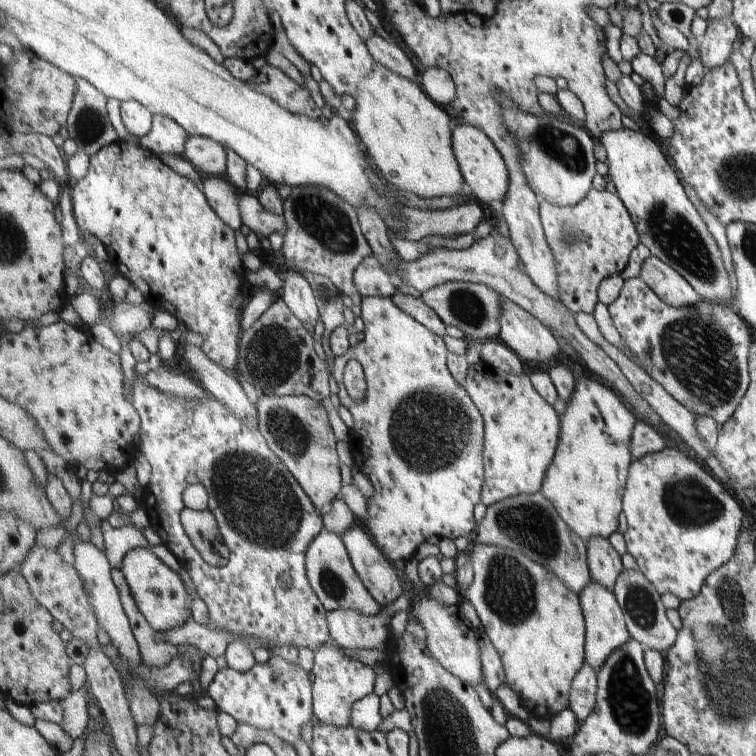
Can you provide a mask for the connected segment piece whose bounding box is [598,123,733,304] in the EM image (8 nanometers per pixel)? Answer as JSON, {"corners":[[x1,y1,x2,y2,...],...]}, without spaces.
{"corners":[[630,123,621,130,603,133,598,140,603,143,607,153,605,163,608,165,608,176,616,184,620,197,632,214,632,219,636,222,640,238,643,244,649,248,651,254,669,264,679,274,682,274,703,299,723,301,725,304,727,302,733,303,731,282,729,282,729,274,727,274,725,264,723,264,721,248,717,246,717,240,709,232,709,228,707,228,705,220,701,218,699,210,689,200,689,196,687,196,687,192,681,184,682,180,677,176,677,170,671,163,661,142,652,134,638,129]]}

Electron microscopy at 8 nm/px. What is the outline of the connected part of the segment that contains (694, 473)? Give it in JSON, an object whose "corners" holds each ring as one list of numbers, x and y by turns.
{"corners":[[676,445,664,448,661,452,645,455,640,459,634,459,633,464,630,466,624,494,624,514,627,518,627,531,624,534,627,550,637,559,640,570,643,571,643,574,645,574,651,581,651,584,653,584,662,595,671,593,682,601,699,595,701,589,704,588,705,581,708,580,711,573,727,565,735,556,740,534,747,521,747,515,749,515,747,514,745,506,731,488,721,483,703,462,692,455,692,452,687,447,679,447]]}

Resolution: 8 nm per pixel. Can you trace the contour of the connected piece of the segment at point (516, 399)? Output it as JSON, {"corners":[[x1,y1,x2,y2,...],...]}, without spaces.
{"corners":[[483,362,470,366,464,382,469,396,484,414,485,442,484,465,485,480,482,486,482,504,486,507,497,504,512,496,541,492,548,468,556,456,562,433,561,417,556,408,533,386,530,376,516,375,505,371,498,372]]}

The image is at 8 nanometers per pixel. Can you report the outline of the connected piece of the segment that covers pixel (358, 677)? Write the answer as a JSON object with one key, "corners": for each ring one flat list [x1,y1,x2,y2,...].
{"corners":[[331,638,315,652,311,669,314,675,312,686,314,714,325,724,348,727,352,722,353,705,365,695,373,692,377,672,373,667,347,656,339,646,338,642]]}

